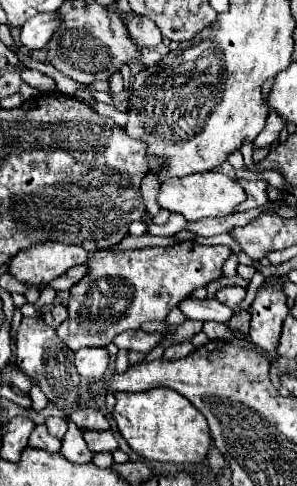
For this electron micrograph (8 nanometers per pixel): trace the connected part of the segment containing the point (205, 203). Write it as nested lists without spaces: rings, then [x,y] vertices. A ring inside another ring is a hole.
[[[209,171],[209,173],[191,173],[191,175],[181,177],[181,179],[165,181],[161,185],[157,201],[163,209],[177,211],[187,221],[197,221],[203,217],[223,217],[223,215],[235,213],[237,205],[241,205],[245,199],[247,199],[247,195],[235,179],[227,177],[221,171]]]

